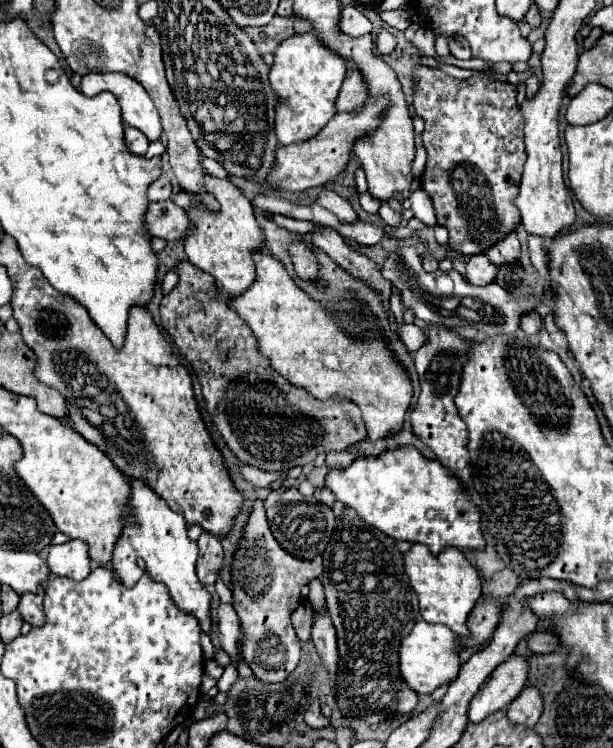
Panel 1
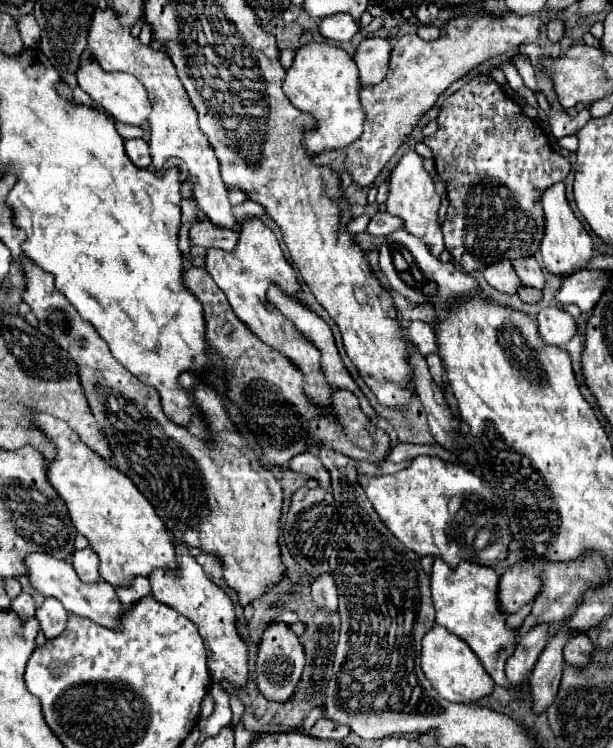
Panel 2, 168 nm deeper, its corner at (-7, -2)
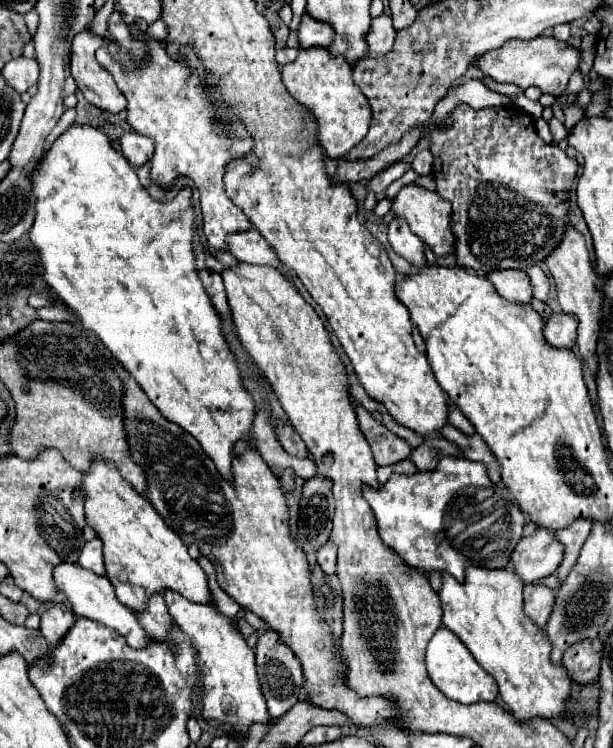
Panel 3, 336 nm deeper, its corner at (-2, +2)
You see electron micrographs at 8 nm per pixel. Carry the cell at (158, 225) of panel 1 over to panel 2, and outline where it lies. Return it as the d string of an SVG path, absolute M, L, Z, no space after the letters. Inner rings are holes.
M195 221L189 233L189 241L191 245L201 245L205 249L223 249L231 253L231 249L235 249L239 241L239 233L223 227L213 227L209 221L205 223Z

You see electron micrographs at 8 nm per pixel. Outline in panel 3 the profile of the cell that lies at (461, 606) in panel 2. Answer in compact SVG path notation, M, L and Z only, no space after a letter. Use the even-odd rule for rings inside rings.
M470 567L466 569L464 581L454 581L450 573L442 573L442 587L438 591L442 603L442 625L458 635L458 639L468 647L478 665L490 673L500 689L500 697L510 707L518 721L530 717L562 717L564 701L570 695L570 677L562 665L550 663L550 641L544 631L540 631L524 613L522 613L522 587L524 583L508 567L504 569L484 569Z

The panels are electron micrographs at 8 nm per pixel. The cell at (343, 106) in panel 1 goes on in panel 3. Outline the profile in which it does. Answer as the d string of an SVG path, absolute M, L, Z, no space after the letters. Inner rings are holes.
M380 15L376 19L372 19L370 31L366 35L368 41L368 53L366 57L384 57L384 53L388 53L394 45L394 25L392 25L392 17L388 15Z

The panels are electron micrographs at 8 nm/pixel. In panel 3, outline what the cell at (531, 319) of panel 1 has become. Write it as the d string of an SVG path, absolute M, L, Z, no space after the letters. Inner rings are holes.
M552 313L544 321L544 337L552 347L572 347L576 337L578 319L568 313Z

